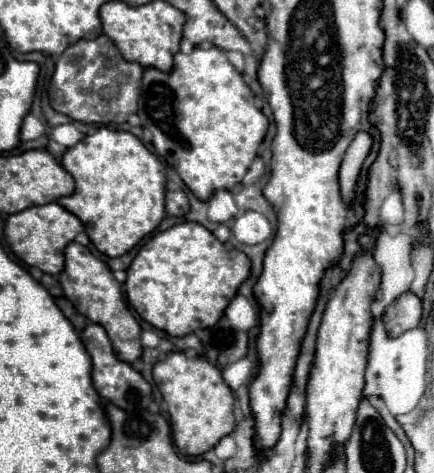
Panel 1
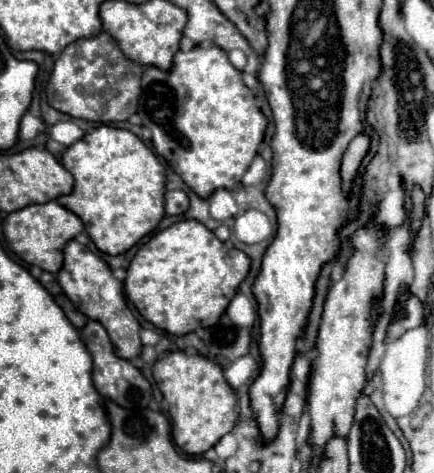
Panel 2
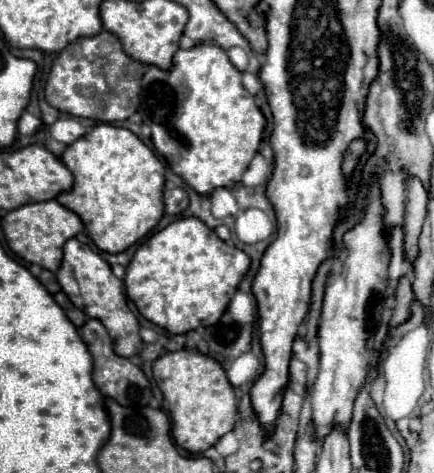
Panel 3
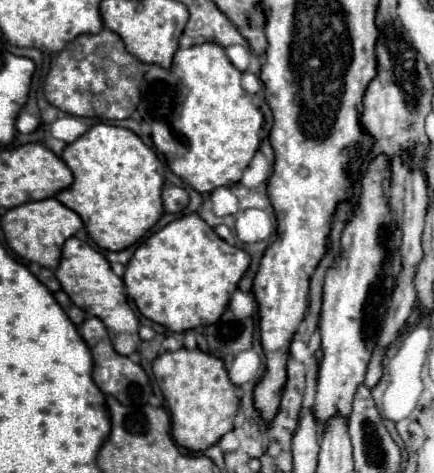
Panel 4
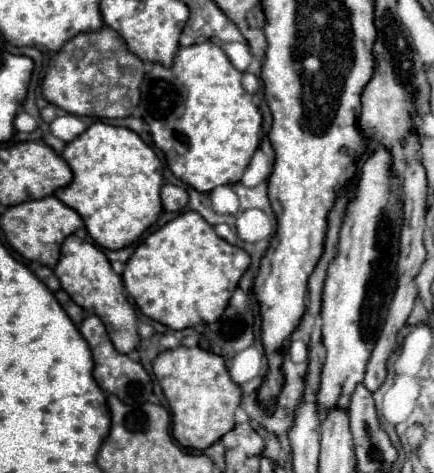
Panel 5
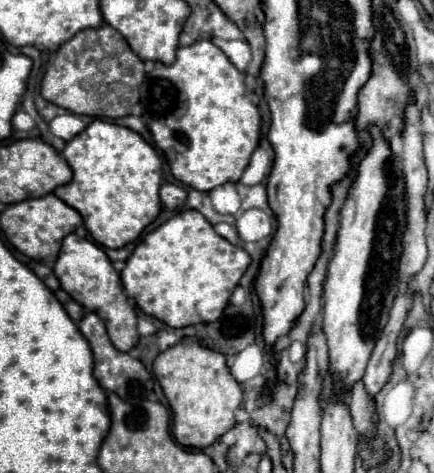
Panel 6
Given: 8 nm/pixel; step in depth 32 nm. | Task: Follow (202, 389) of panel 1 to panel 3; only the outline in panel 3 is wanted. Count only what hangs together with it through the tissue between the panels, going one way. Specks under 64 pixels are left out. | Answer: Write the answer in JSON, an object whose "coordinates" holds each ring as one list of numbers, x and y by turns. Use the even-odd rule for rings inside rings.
{"coordinates":[[176,350,176,352,166,352,160,356,154,366,152,366,154,380,158,382,158,388,162,390,164,410,168,410,172,423,172,438,180,448,184,448,190,454,202,454,210,446,214,446,226,432,230,432,236,424,238,416,238,400,234,394,232,384,226,378,226,372,222,366,198,352,186,352,186,350]]}

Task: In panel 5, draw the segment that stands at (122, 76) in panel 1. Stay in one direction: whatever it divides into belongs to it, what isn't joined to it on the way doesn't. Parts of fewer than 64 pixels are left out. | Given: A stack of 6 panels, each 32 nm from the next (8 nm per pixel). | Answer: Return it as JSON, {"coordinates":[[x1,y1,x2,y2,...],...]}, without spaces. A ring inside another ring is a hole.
{"coordinates":[[112,28,82,32,50,58,50,68,42,84,44,98,76,116,100,120,126,118,140,102,140,82,144,80,144,62,128,52,124,40]]}

